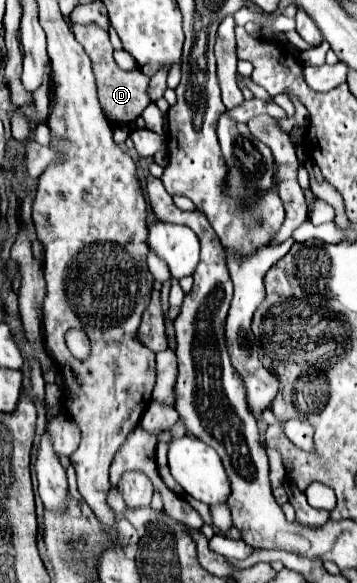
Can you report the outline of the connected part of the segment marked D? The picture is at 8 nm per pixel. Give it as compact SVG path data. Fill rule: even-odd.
M74 24L72 32L92 60L92 70L96 72L98 100L100 100L100 106L104 110L104 116L112 124L120 124L120 126L132 124L144 112L144 108L150 104L150 98L148 98L150 78L144 76L140 70L124 72L118 68L118 64L114 62L114 56L112 56L112 44L108 40L108 32L104 32L100 26L96 26L96 24Z

